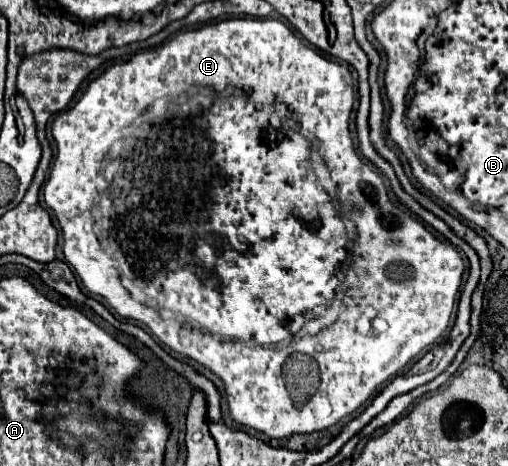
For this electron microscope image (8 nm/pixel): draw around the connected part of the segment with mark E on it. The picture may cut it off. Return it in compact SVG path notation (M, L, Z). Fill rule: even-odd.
M232 18L227 19L227 21L219 21L212 23L205 23L203 26L199 27L199 29L193 29L193 31L187 31L187 33L181 33L181 35L177 35L177 37L173 37L173 39L164 42L163 44L156 46L154 48L141 50L141 53L137 53L137 55L133 55L129 61L123 61L123 63L117 63L117 65L113 65L113 67L109 67L109 69L105 69L97 79L93 79L91 83L89 83L89 87L87 87L87 91L85 91L85 95L71 107L71 109L67 109L65 113L61 113L61 115L57 115L55 117L55 121L51 123L51 133L53 133L53 139L55 139L55 143L57 143L57 153L55 153L55 159L53 159L53 167L49 169L49 179L47 179L47 183L45 183L45 187L43 187L43 197L45 197L45 203L47 203L47 207L55 213L55 217L57 217L57 221L59 221L59 227L61 227L61 231L63 231L63 255L65 255L65 259L69 261L69 265L75 269L75 273L81 277L81 281L83 281L83 285L85 285L85 289L89 291L89 293L95 293L95 295L99 295L99 297L103 297L113 309L115 309L115 313L119 315L119 317L123 317L123 319L131 319L131 321L139 321L139 323L145 323L151 331L153 331L153 335L155 337L159 337L159 341L163 341L169 349L173 349L173 351L177 351L179 355L185 355L185 357L189 357L189 359L193 359L193 361L197 361L197 363L201 363L203 367L207 367L211 373L215 373L221 381L223 381L223 385L225 385L225 395L227 395L227 407L229 407L229 415L231 415L231 419L235 421L235 423L239 423L239 425L245 425L245 427L251 427L251 429L255 429L255 431L259 431L259 433L265 433L267 437L271 437L271 439L283 439L283 437L289 437L289 435L293 435L293 433L315 433L315 431L323 431L323 429L329 429L331 425L335 425L337 421L341 421L343 417L347 417L347 415L351 415L353 411L357 411L371 395L373 395L373 391L381 385L381 383L385 383L385 381L389 381L391 377L395 377L395 375L399 375L423 349L427 349L429 345L433 345L443 333L445 333L445 329L447 329L447 325L449 325L449 319L451 319L451 313L453 313L453 305L455 305L455 297L457 297L457 291L459 291L459 287L461 287L461 279L463 279L463 271L465 271L465 263L463 263L463 259L461 259L461 255L459 255L459 251L451 245L451 243L447 243L447 241L441 241L439 237L435 237L407 207L403 207L401 203L395 203L395 201L391 201L391 197L389 197L389 193L387 193L387 187L385 187L385 183L383 183L383 179L381 179L381 175L377 175L371 167L369 167L369 163L355 151L355 147L353 147L353 139L351 139L351 129L349 129L349 119L351 119L351 111L353 111L353 77L351 77L351 71L349 71L349 67L347 65L343 65L343 63L337 63L337 61L329 61L329 59L325 59L325 57L321 57L321 53L319 53L319 61L317 61L317 53L319 51L315 51L313 47L309 47L303 39L299 39L283 21L277 21L277 19L257 19L257 18ZM193 87L209 87L209 89L213 89L215 93L219 93L219 95L195 95L193 99L195 99L195 105L197 105L197 113L195 113L195 117L193 119L189 119L187 115L175 115L174 103L171 101L164 102L164 98L172 97L175 98L185 96L186 99L190 98L189 91L193 89ZM225 87L241 87L243 91L247 91L247 93L253 93L253 99L249 97L249 95L245 95L245 93L239 93L239 91L233 91L233 93L229 93L229 91L223 91L221 93L221 89L225 89ZM257 101L265 101L265 103L275 103L275 105L285 105L289 111L291 111L291 119L295 119L297 123L299 123L299 127L301 127L301 133L313 133L315 135L315 141L317 143L313 143L313 151L317 151L323 159L325 159L325 163L329 165L329 173L331 173L331 179L333 181L337 181L337 185L339 185L339 191L337 191L337 197L339 197L339 205L341 205L341 209L347 209L347 219L351 219L353 223L355 223L355 233L357 233L357 245L355 245L355 251L351 253L351 267L355 267L357 269L357 273L359 273L359 281L361 281L361 285L357 288L348 288L344 293L344 303L346 304L346 310L349 309L347 307L347 293L365 293L365 303L369 303L369 307L367 307L364 313L361 313L359 317L357 317L357 321L355 321L355 331L331 331L331 327L329 329L325 329L325 331L321 331L319 335L315 335L315 337L305 337L307 336L307 321L309 319L317 319L317 317L321 317L323 313L325 313L325 309L333 303L333 299L335 299L335 293L337 291L343 291L343 281L345 281L345 275L347 275L347 271L349 271L349 263L345 261L347 259L347 255L349 255L349 249L347 249L347 245L349 245L349 233L347 233L347 227L345 227L345 221L343 221L343 217L339 215L339 211L335 209L335 197L333 195L329 195L325 189L323 189L323 185L319 183L319 179L317 179L317 175L315 175L315 169L313 169L313 157L311 157L311 141L307 139L307 137L303 137L303 135L299 135L299 131L293 131L291 127L287 127L285 125L285 121L289 119L287 115L277 115L275 111L277 111L277 107L275 105L263 105L263 103L257 103ZM319 141L329 141L329 151L327 149L323 149L321 145L319 145ZM373 307L377 309L377 317L383 317L383 319L369 319L369 314L373 313ZM277 351L281 351L281 355L289 355L289 357L265 357L265 353L277 353Z

